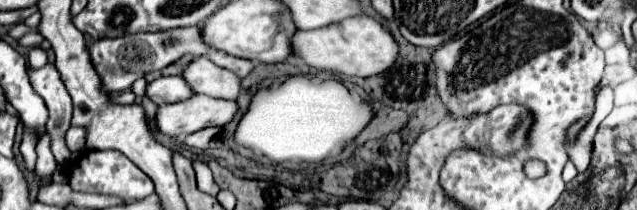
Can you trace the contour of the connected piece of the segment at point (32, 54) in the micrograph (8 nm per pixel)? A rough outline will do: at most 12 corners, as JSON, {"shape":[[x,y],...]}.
{"shape":[[31,49],[27,53],[29,67],[43,67],[47,55],[43,49]]}

